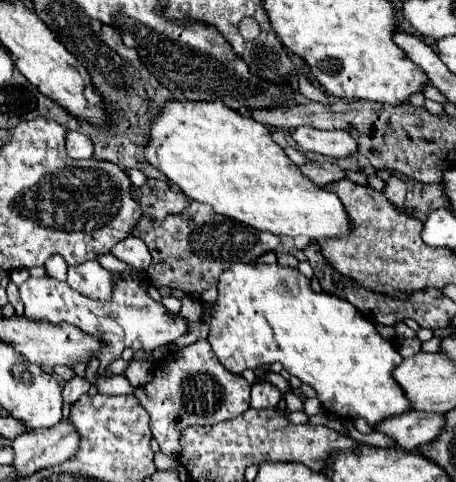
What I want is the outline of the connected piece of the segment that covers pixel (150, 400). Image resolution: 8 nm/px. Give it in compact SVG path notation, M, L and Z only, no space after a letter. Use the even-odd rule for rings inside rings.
M195 341L159 361L151 383L131 387L127 393L135 395L149 411L153 437L159 441L161 451L177 461L181 455L181 431L189 425L213 425L245 413L249 409L251 383L243 375L225 371L223 363L213 355L209 341ZM185 403L189 403L189 411Z

